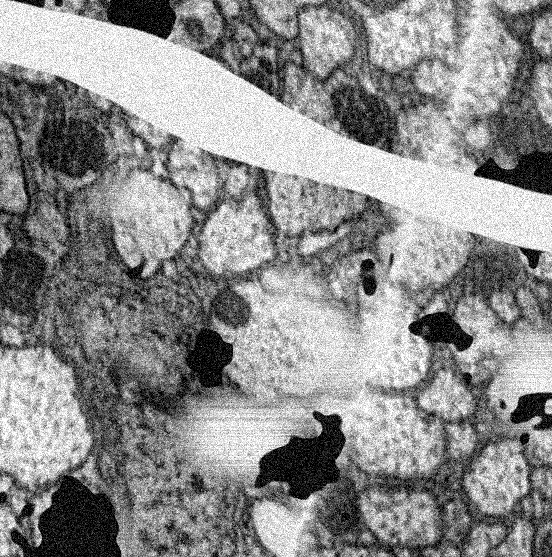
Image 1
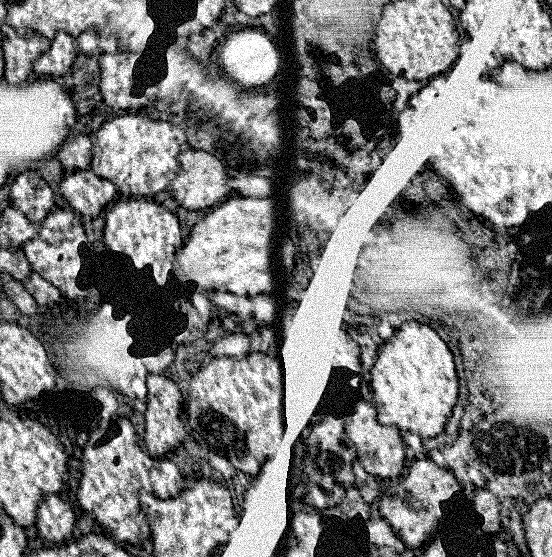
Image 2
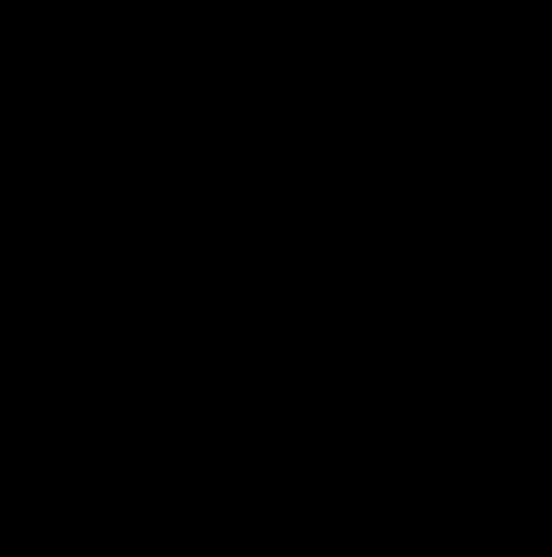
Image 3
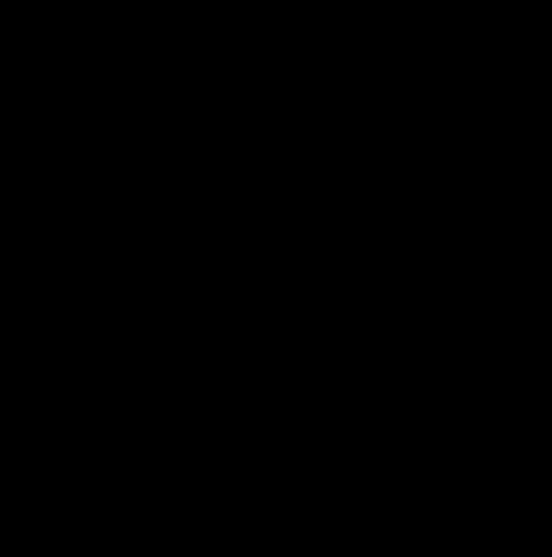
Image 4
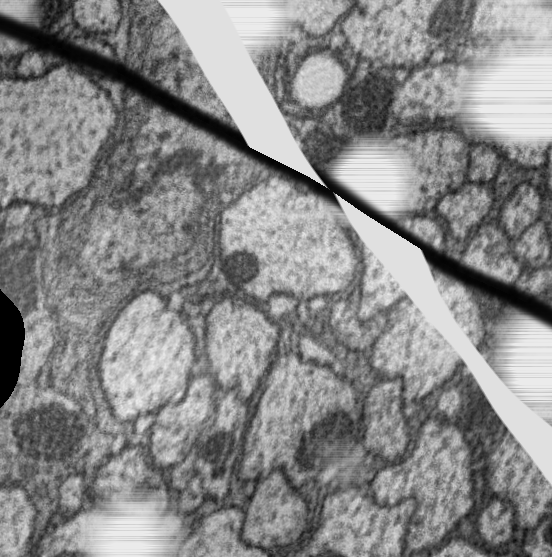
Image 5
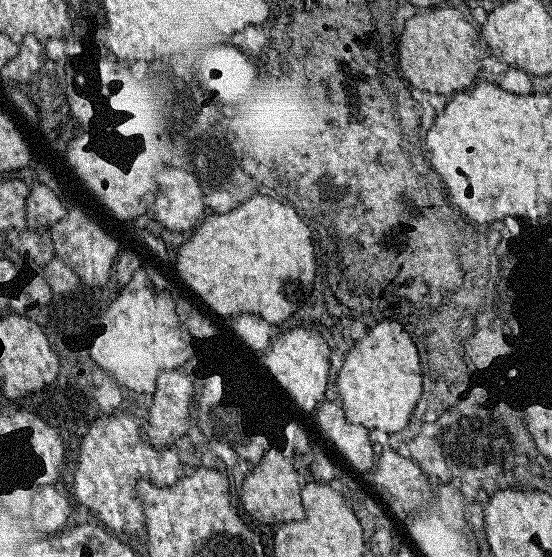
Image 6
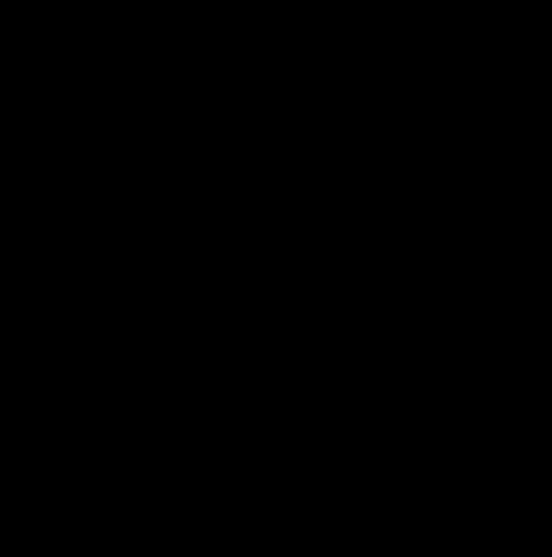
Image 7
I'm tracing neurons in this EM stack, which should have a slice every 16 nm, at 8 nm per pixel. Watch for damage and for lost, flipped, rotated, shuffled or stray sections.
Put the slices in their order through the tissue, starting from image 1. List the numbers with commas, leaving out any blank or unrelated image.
1, 5, 2, 6

